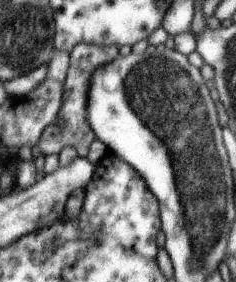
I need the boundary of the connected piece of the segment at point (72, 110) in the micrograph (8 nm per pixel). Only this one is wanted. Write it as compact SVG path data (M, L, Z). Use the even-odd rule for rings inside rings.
M78 44L69 52L69 65L66 69L64 84L62 84L62 100L56 120L48 124L38 139L37 146L44 157L47 154L58 154L64 146L72 147L80 158L86 158L88 146L94 140L88 123L86 122L86 96L88 96L88 84L90 74L100 68L106 62L112 62L118 56L116 46L94 46L94 44Z

